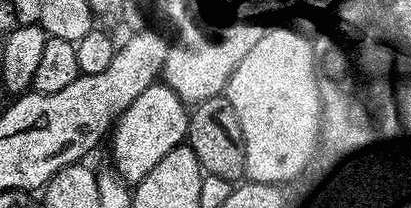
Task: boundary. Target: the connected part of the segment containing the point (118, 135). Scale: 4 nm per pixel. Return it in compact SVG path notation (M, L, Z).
M155 83L138 95L128 109L120 114L110 133L111 164L115 172L120 174L120 178L134 187L143 177L150 175L156 164L187 138L188 114L185 102L166 84Z

